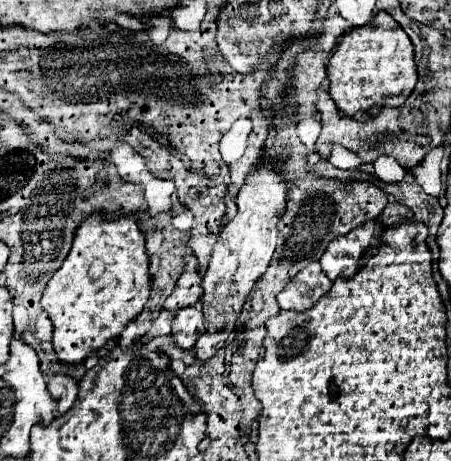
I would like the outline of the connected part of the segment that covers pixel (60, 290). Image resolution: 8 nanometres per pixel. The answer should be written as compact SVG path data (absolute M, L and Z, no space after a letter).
M94 211L88 215L88 219L84 219L84 223L80 223L76 229L68 257L52 275L42 295L42 307L54 325L52 345L58 359L62 363L80 363L88 357L90 351L104 347L108 339L118 339L128 321L136 319L144 309L150 297L150 279L150 257L146 253L144 233L138 227L138 217L110 217L104 211Z

